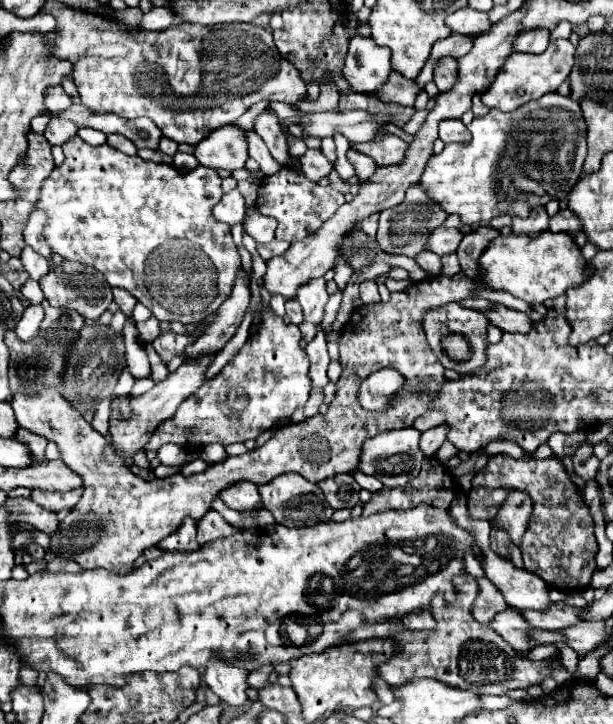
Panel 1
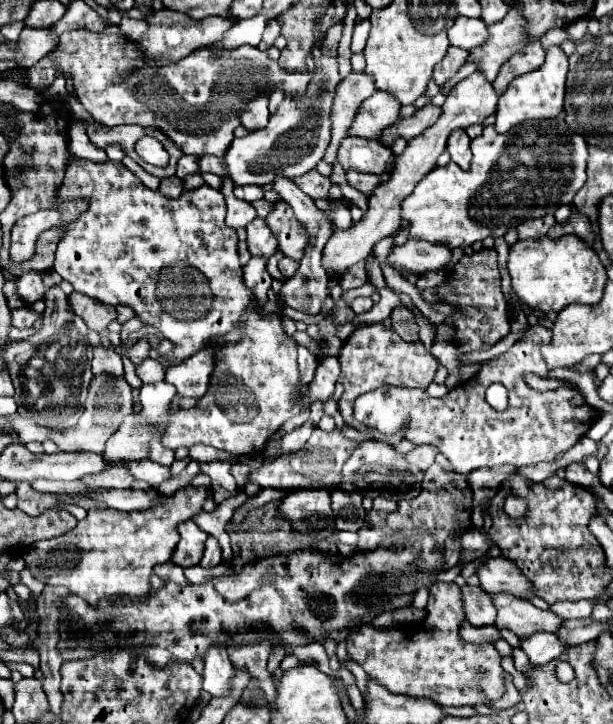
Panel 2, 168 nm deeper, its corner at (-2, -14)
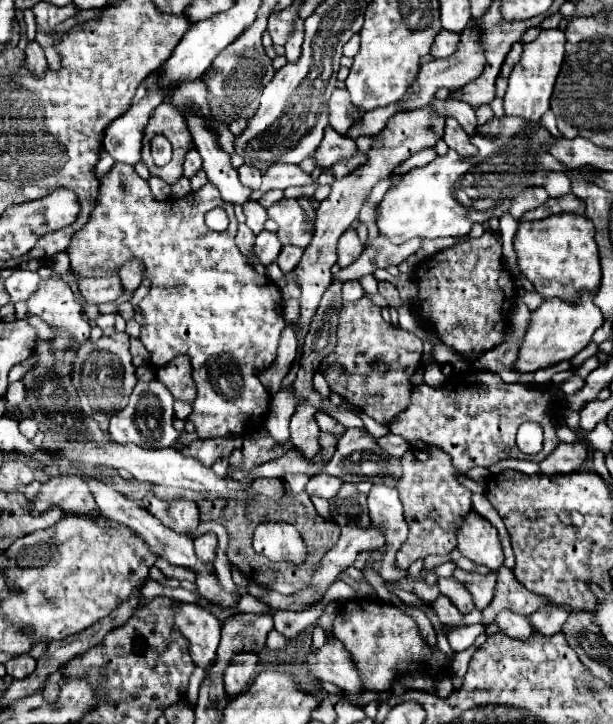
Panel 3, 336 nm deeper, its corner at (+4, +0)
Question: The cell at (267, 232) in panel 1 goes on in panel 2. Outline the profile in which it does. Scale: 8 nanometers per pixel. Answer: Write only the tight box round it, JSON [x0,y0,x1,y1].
[248,218,278,258]

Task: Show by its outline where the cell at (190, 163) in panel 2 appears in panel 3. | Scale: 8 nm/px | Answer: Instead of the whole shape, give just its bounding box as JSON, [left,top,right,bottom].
[184,150,202,178]

